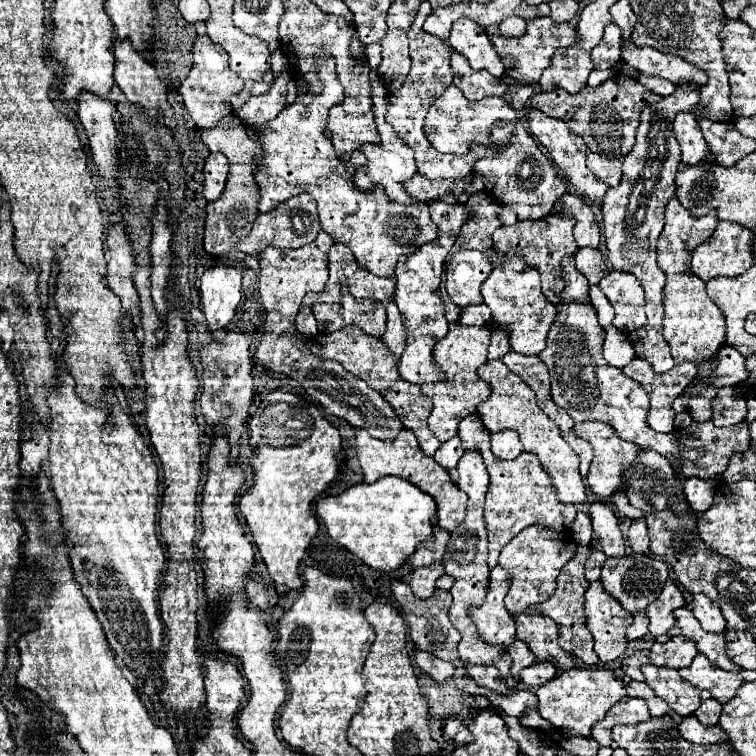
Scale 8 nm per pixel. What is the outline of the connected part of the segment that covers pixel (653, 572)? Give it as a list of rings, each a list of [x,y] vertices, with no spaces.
[[[625,555],[623,559],[619,557],[607,559],[601,571],[601,583],[605,591],[609,591],[609,595],[619,599],[619,603],[629,613],[643,611],[649,603],[653,603],[659,597],[661,587],[665,585],[667,577],[669,577],[667,563],[663,563],[661,559],[655,559],[653,555]]]

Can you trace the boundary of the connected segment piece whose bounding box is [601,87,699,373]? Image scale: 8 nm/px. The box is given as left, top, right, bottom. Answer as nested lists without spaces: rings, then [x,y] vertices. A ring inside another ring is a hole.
[[[677,87],[673,95],[663,97],[655,105],[647,105],[641,113],[641,123],[637,127],[637,143],[631,153],[623,159],[623,177],[617,187],[607,189],[603,197],[603,219],[605,219],[605,245],[607,257],[615,271],[633,273],[643,289],[647,301],[647,323],[629,333],[629,341],[635,347],[639,359],[647,359],[655,373],[669,371],[675,363],[669,353],[669,345],[663,339],[663,285],[665,273],[657,265],[657,239],[665,223],[665,207],[675,197],[673,179],[679,171],[681,149],[673,133],[673,119],[681,111],[689,111],[699,103],[699,89]]]

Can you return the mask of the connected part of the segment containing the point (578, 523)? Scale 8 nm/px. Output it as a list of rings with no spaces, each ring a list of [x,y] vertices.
[[[585,511],[577,513],[575,523],[571,525],[571,537],[579,545],[589,545],[591,543],[591,523],[589,523],[589,515]]]

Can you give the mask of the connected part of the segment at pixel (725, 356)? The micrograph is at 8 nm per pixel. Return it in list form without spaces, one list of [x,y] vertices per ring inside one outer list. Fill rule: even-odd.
[[[725,345],[719,349],[719,367],[713,373],[713,383],[717,387],[739,385],[749,379],[749,371],[745,369],[745,357],[733,347]]]

